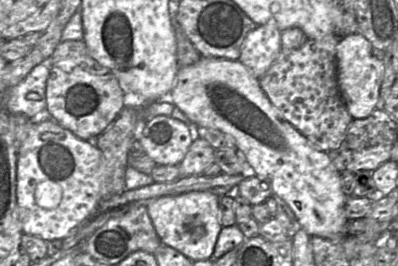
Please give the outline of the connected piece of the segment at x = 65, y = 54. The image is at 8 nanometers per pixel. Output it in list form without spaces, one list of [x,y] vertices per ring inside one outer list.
[[[84,40],[60,41],[51,56],[41,64],[49,69],[58,67],[64,71],[71,71],[75,67],[81,67],[97,75],[110,73],[107,68],[99,64],[91,56]]]

